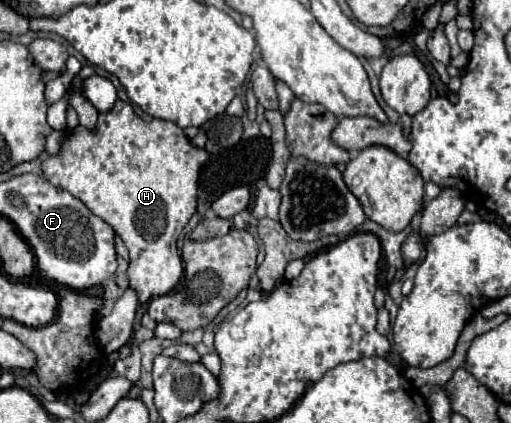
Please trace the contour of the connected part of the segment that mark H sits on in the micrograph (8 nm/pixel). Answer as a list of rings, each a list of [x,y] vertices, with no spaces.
[[[118,99],[110,113],[102,113],[98,117],[96,131],[78,127],[62,143],[60,155],[50,155],[42,163],[42,169],[44,177],[52,185],[66,189],[70,195],[80,199],[94,215],[104,219],[116,231],[116,235],[122,237],[130,253],[130,287],[138,293],[138,301],[146,303],[152,297],[168,295],[182,279],[184,269],[176,249],[176,241],[196,211],[198,173],[206,159],[208,153],[194,147],[178,125],[162,119],[144,121],[134,113],[130,103]]]

